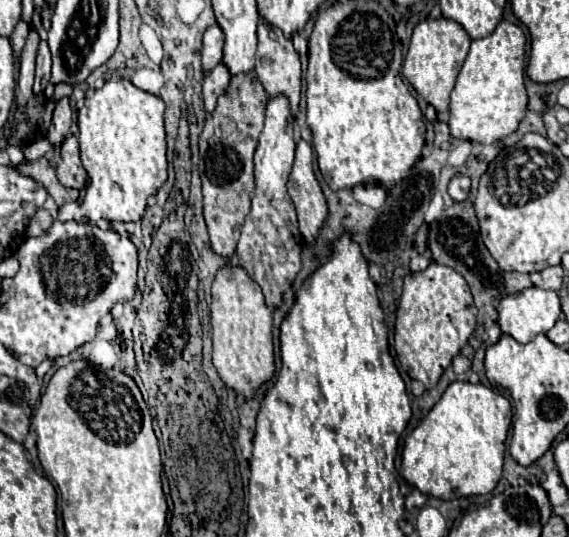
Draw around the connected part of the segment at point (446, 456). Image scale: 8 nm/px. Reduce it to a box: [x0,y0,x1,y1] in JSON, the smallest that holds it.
[401,382,511,500]

